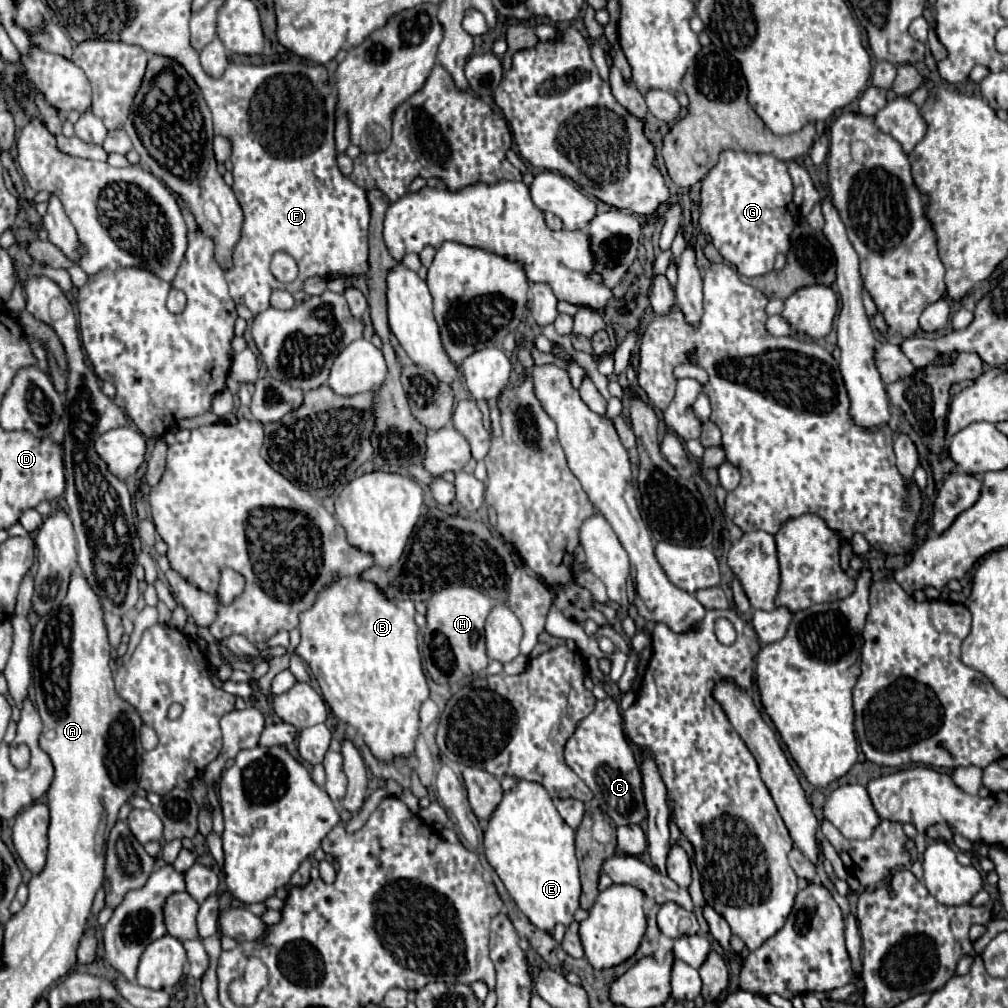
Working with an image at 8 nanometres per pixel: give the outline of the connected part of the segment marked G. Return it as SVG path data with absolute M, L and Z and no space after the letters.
M724 150L718 164L702 180L700 230L712 238L722 258L734 264L744 276L770 272L776 254L788 252L796 216L788 166L770 154Z

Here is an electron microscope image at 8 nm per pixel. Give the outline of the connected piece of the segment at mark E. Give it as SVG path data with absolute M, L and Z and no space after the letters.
M522 780L514 790L504 792L484 832L484 854L516 906L536 928L550 934L556 924L574 922L574 912L580 908L574 830L560 818L542 784Z

